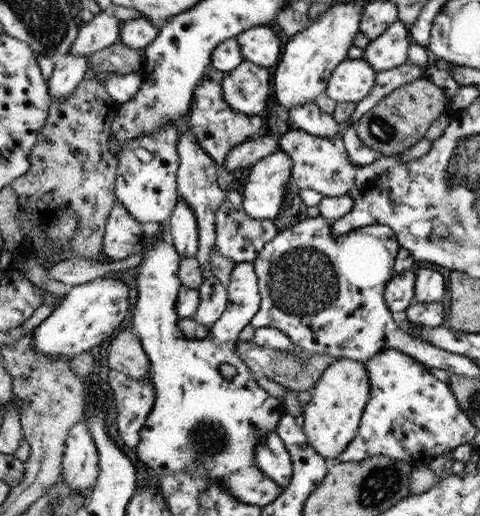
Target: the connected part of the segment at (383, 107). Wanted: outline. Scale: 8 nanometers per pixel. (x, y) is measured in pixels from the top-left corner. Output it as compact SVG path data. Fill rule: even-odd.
M418 78L400 86L394 92L384 96L372 110L366 112L357 122L358 138L378 154L391 157L400 155L412 145L425 138L432 123L444 112L450 112L450 101L436 84L424 78Z

